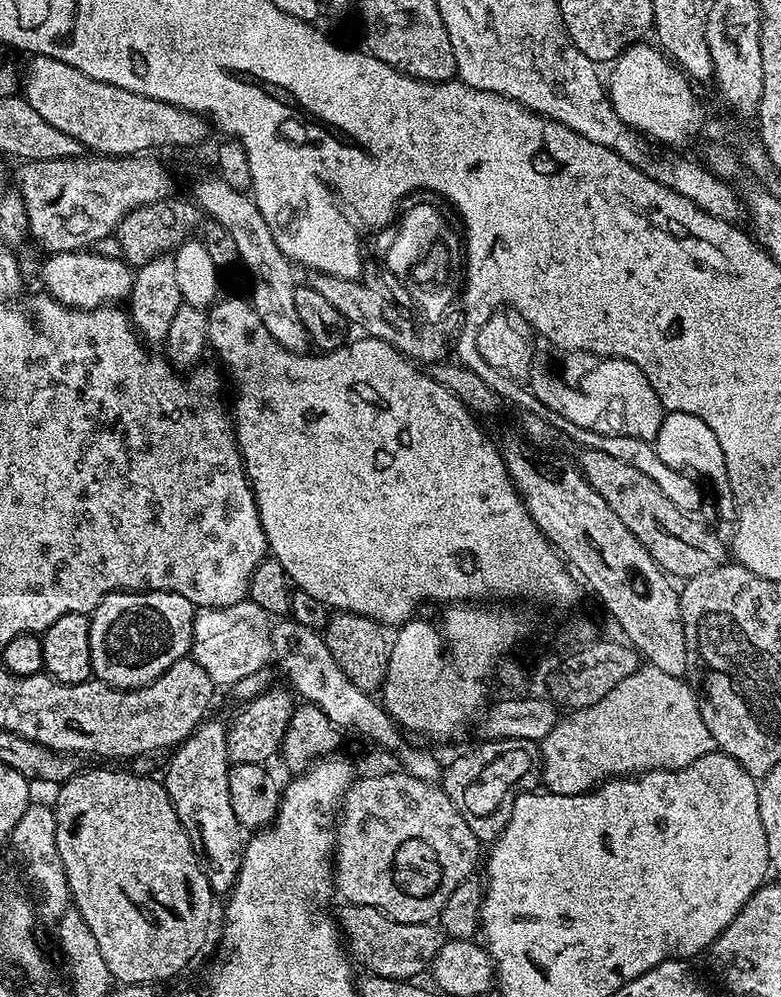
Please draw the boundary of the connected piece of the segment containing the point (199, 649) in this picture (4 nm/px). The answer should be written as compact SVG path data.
M245 598L242 602L238 602L234 606L226 606L225 608L202 608L199 609L194 618L194 630L192 631L192 646L190 649L191 659L198 662L198 666L202 666L202 670L206 670L206 674L210 674L213 685L230 686L234 682L238 682L238 678L246 678L246 674L254 674L254 670L262 670L269 667L270 661L273 659L271 634L274 625L273 617L268 615L266 610L262 610L262 606L258 606L252 600Z

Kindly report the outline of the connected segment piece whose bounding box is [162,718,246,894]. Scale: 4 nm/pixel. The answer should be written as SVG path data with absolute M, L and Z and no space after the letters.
M205 719L192 735L185 738L171 753L168 773L162 776L162 783L178 818L192 843L192 849L202 854L206 861L204 873L213 893L227 894L236 885L240 863L244 857L246 830L230 806L230 774L228 769L228 729L225 721Z

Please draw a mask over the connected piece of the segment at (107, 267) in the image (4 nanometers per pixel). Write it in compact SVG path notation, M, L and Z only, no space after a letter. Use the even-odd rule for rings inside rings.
M92 250L58 252L47 257L44 284L47 295L70 308L102 308L109 302L120 302L132 290L133 269L123 259L102 257Z

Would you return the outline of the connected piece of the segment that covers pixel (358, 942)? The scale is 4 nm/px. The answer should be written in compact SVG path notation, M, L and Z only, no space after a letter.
M341 903L338 928L343 943L357 965L365 964L374 976L391 980L411 981L427 969L445 943L441 929L435 923L411 924L390 918L380 908L365 904Z

